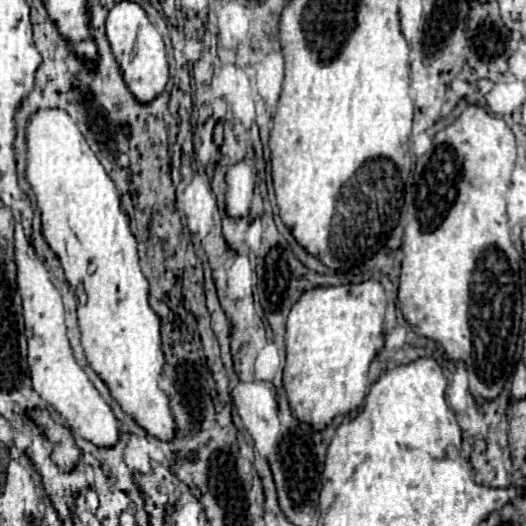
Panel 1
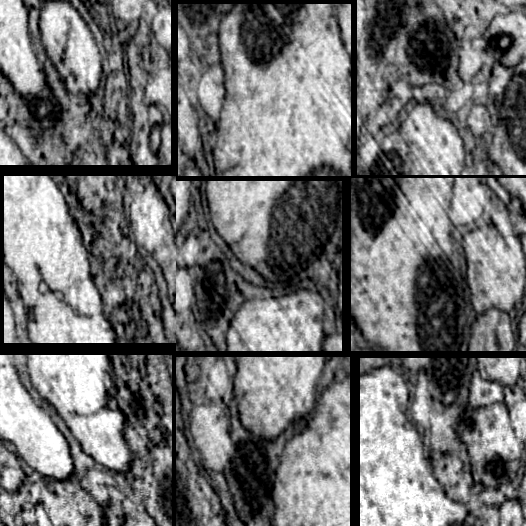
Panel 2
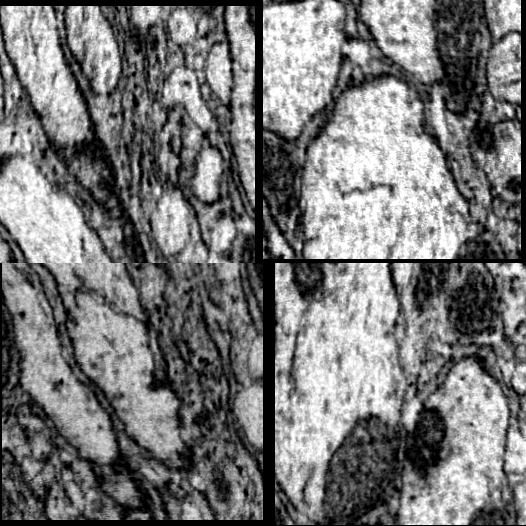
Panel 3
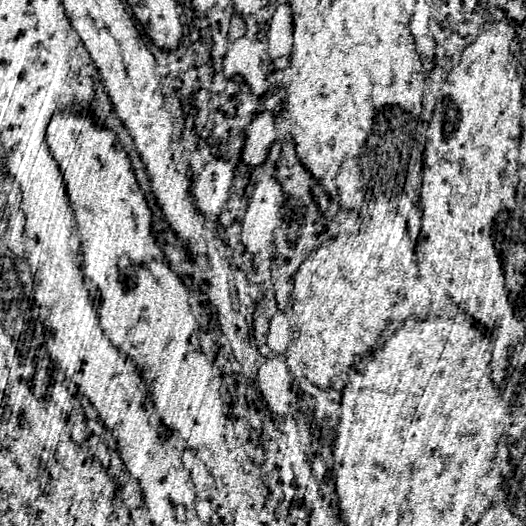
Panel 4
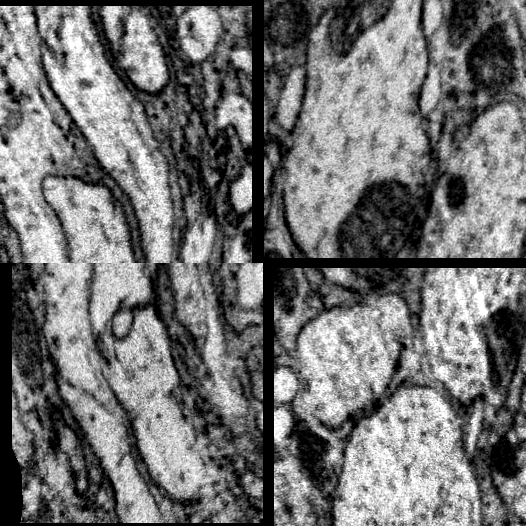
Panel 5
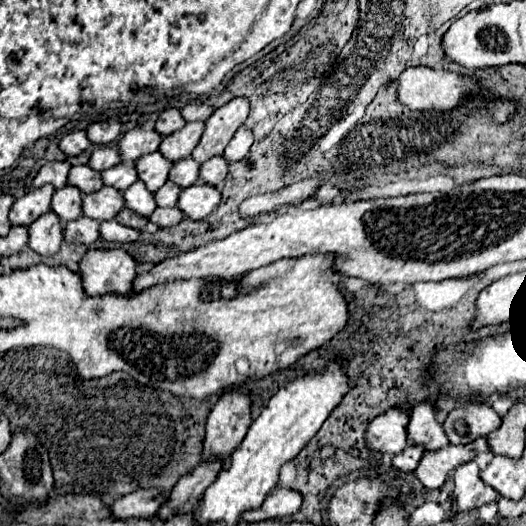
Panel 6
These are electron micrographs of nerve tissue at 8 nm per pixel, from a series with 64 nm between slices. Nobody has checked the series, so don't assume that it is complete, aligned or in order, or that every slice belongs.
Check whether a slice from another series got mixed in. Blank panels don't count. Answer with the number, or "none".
6

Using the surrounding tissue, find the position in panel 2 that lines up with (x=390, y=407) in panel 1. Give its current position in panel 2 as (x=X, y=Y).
(x=339, y=424)

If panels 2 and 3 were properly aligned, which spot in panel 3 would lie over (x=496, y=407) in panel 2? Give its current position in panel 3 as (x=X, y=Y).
(x=511, y=125)

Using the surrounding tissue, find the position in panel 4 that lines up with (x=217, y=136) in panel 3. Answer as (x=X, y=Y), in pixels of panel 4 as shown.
(x=273, y=101)

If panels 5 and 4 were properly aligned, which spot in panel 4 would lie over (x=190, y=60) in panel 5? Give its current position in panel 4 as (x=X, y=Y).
(x=199, y=7)

